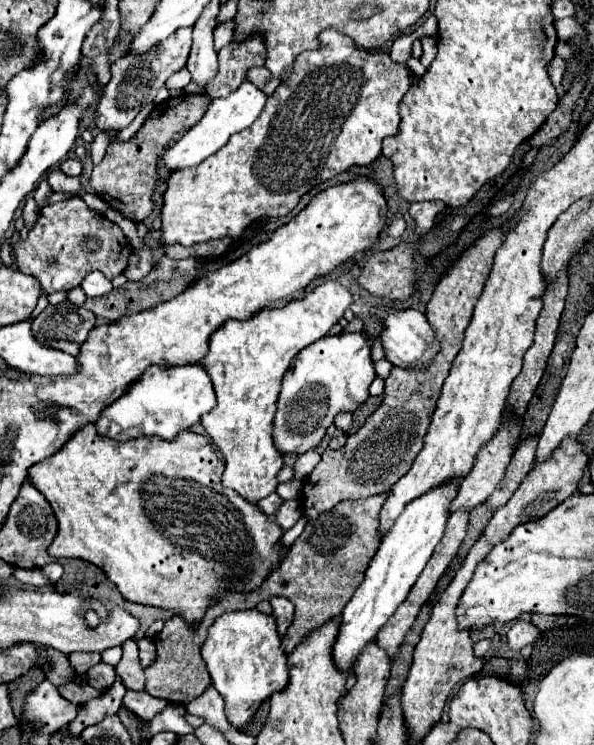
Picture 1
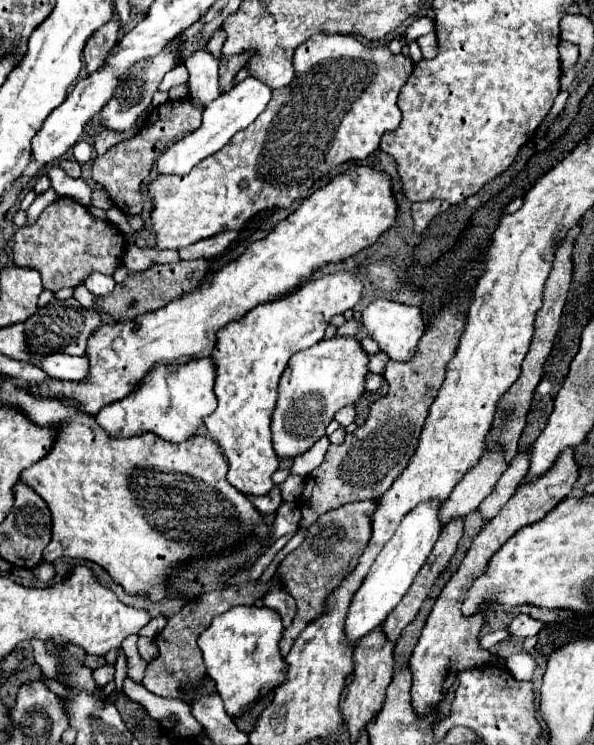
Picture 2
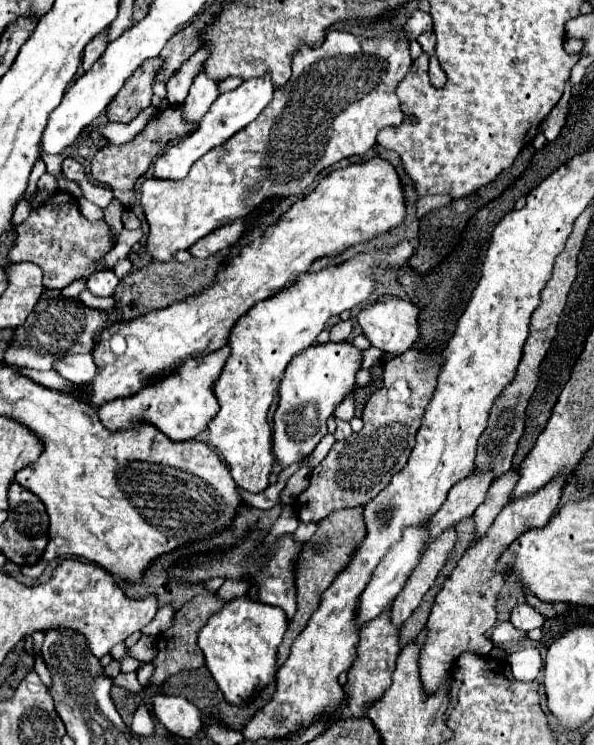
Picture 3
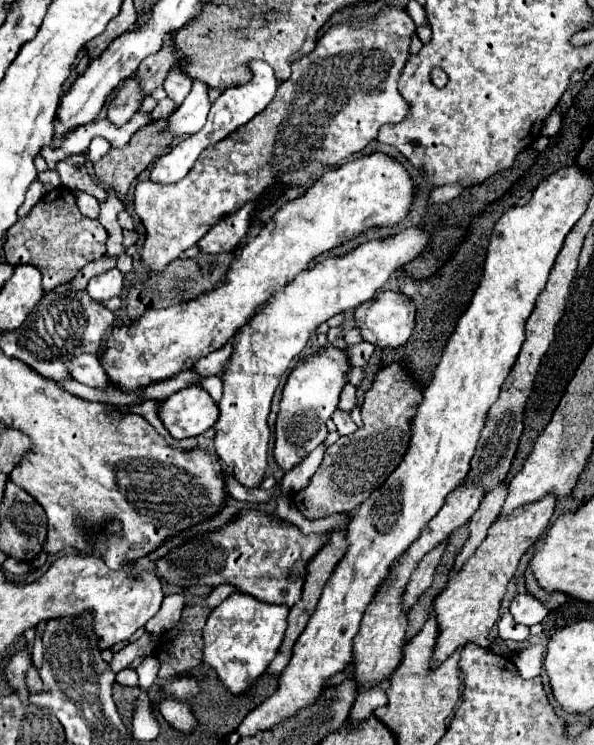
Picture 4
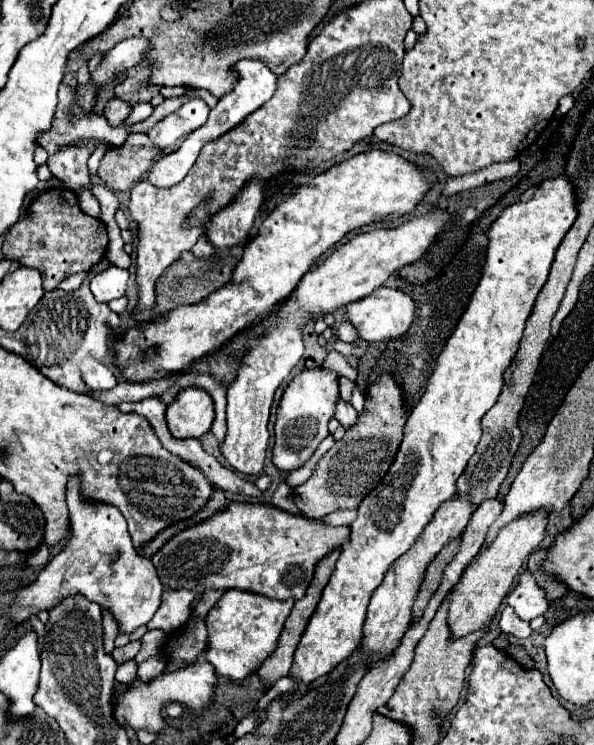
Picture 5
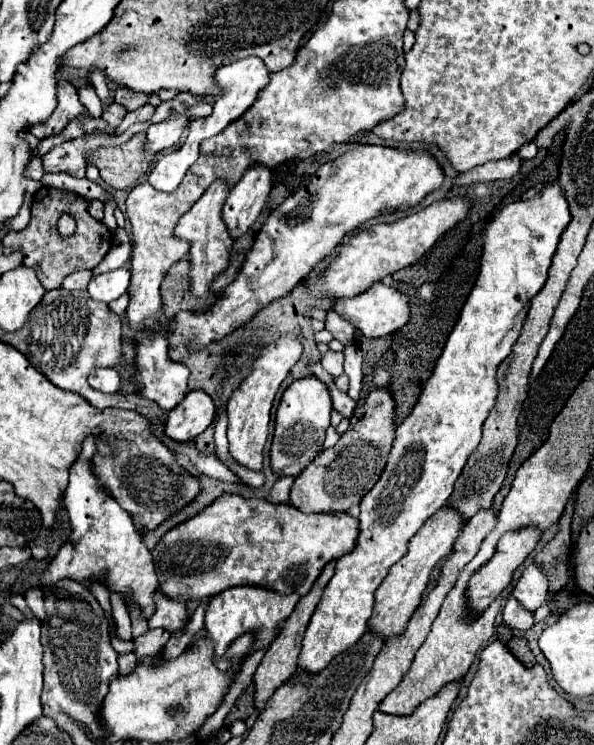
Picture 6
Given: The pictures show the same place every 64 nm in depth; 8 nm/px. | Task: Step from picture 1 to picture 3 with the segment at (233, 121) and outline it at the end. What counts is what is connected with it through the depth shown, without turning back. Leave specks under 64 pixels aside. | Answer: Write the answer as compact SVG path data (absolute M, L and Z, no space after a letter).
M268 76L264 78L250 78L244 80L236 90L224 92L218 96L218 100L210 106L210 110L204 114L204 120L200 122L198 130L194 130L192 134L188 134L184 140L180 140L176 146L168 148L154 164L154 176L156 178L164 178L164 180L180 180L184 178L192 164L202 158L206 152L210 152L216 146L222 146L224 142L228 142L238 130L246 128L250 122L254 122L258 118L258 114L268 106L268 102L272 100L274 94L274 86L270 82Z

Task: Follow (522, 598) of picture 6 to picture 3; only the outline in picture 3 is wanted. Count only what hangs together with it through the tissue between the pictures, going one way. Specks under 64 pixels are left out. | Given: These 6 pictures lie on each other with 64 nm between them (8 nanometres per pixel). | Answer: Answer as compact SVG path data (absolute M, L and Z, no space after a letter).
M520 604L514 608L510 622L514 628L522 630L522 632L530 632L534 628L540 628L544 624L544 616L538 614L534 608L530 608L528 604Z

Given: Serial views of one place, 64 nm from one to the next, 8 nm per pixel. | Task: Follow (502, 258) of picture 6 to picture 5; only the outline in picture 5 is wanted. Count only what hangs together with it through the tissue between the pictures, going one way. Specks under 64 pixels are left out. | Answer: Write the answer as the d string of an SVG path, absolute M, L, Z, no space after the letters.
M560 174L558 178L544 180L532 200L518 202L508 206L500 218L490 226L488 230L488 250L486 250L486 264L482 270L482 278L478 280L476 290L470 296L470 302L460 316L454 332L446 340L432 376L428 378L428 386L420 402L410 412L406 426L404 426L404 440L400 444L400 450L396 454L396 460L384 480L362 500L358 506L358 516L350 524L350 536L348 544L344 546L336 568L330 576L330 582L326 584L322 598L302 634L302 640L294 654L294 664L290 668L290 678L298 680L298 686L286 696L282 696L284 702L300 698L308 694L310 684L328 674L336 664L344 662L360 644L362 624L366 618L366 608L370 602L370 596L376 586L380 586L384 574L388 572L390 564L400 558L420 536L420 532L426 528L426 524L432 520L434 512L440 508L442 502L446 502L450 496L456 494L456 480L464 472L470 456L476 450L476 444L482 436L480 420L482 416L496 404L498 394L504 386L504 372L508 364L512 362L514 354L518 352L518 344L524 332L524 324L532 312L532 306L536 302L536 296L540 294L542 286L546 284L554 254L564 238L564 234L570 230L574 220L578 218L576 210L576 192L574 184L566 174Z

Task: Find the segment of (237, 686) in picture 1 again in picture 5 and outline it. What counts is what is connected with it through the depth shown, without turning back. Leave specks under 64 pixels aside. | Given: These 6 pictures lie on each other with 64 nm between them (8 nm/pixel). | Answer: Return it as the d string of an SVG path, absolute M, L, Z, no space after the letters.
M228 590L220 598L220 602L208 612L208 620L206 620L208 662L216 668L220 676L226 676L232 682L242 682L244 678L254 674L278 646L278 638L286 618L290 616L292 604L294 604L292 598L280 602L252 592Z

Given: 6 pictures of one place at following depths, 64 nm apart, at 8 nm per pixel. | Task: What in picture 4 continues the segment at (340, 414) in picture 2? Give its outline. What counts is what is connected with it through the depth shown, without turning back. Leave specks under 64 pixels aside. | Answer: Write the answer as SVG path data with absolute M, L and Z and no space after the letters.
M346 384L346 388L342 390L342 396L340 396L340 404L338 408L344 410L344 412L352 412L356 404L356 388L352 384Z

